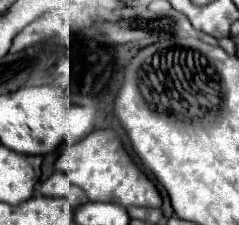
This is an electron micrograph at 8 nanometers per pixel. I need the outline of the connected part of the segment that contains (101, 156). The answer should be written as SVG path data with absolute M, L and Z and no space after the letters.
M112 129L92 131L80 143L66 147L62 155L56 159L56 169L66 173L68 179L80 187L90 201L108 201L118 203L122 207L158 207L162 205L160 193L154 183L134 165L120 139Z

